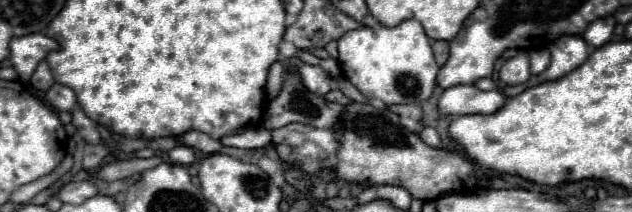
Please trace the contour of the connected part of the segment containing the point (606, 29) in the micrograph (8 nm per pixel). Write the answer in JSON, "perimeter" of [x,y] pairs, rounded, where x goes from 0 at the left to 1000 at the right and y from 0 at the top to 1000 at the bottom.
{"perimeter":[[[964,75],[964,90],[945,90],[945,108],[935,108],[929,127],[929,146],[922,156],[922,184],[935,212],[935,222],[951,222],[964,193],[964,175],[970,165],[973,137],[973,90]]]}

